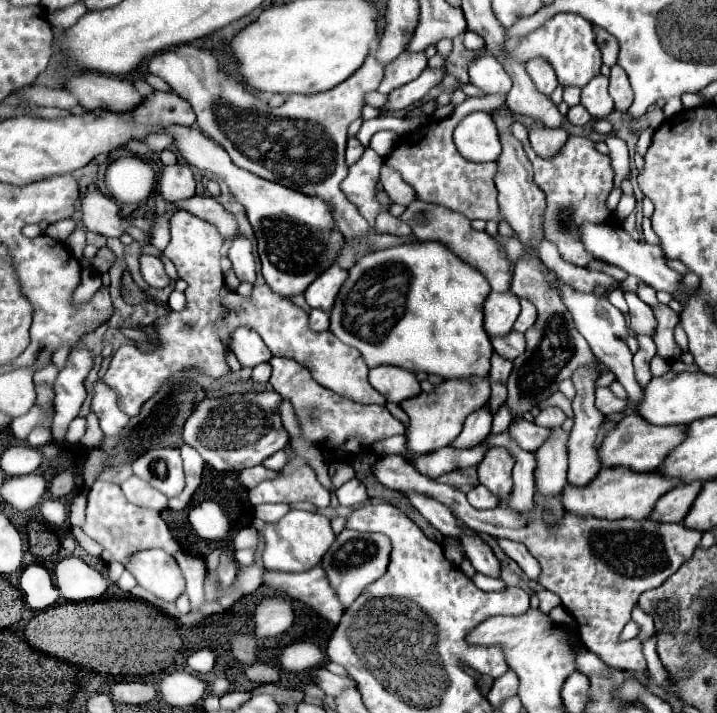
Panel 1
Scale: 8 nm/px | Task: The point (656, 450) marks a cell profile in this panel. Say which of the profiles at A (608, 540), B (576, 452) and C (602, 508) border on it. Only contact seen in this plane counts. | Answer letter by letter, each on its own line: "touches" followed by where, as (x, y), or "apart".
A: apart
B: touches (598, 457)
C: touches (628, 469)

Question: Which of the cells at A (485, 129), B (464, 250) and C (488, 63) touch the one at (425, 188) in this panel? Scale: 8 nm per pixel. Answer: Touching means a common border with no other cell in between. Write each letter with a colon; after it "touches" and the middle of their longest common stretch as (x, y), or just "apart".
A: touches (456, 146)
B: touches (445, 206)
C: touches (496, 92)

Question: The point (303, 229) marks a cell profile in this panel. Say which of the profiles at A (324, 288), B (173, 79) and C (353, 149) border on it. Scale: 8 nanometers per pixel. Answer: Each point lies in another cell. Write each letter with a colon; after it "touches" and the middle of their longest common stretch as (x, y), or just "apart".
A: touches (318, 275)
B: touches (273, 181)
C: apart

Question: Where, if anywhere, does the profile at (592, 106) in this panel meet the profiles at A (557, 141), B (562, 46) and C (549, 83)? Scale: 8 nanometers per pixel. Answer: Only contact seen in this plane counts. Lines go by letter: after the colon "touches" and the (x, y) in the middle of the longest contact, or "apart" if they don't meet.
A: apart
B: touches (589, 81)
C: apart

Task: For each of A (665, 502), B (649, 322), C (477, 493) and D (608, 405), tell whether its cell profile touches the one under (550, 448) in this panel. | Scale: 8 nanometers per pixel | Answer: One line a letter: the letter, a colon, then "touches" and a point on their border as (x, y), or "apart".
A: apart
B: apart
C: apart
D: apart

